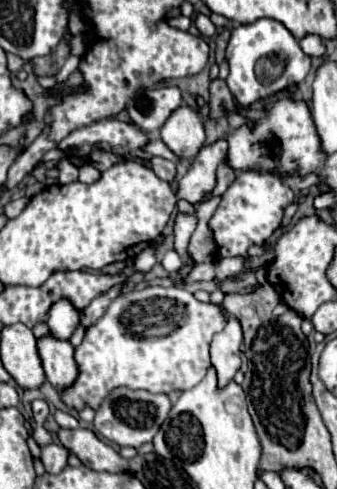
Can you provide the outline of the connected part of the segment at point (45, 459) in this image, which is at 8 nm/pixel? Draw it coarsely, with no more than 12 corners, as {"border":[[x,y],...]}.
{"border":[[58,443],[40,447],[44,469],[60,473],[68,465],[68,449]]}

